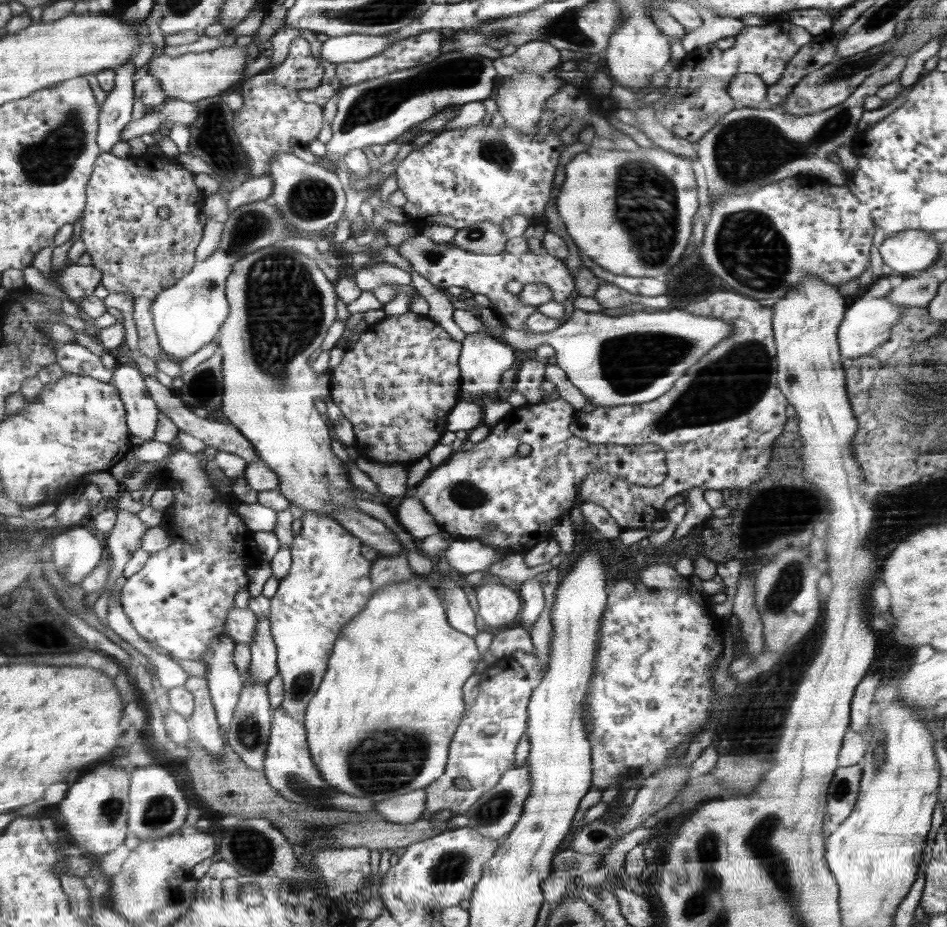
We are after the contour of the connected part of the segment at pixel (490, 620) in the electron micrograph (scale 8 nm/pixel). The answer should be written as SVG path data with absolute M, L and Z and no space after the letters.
M507 583L480 585L473 591L479 605L478 614L485 626L492 631L510 624L518 616L520 608L523 608L518 594L510 590Z

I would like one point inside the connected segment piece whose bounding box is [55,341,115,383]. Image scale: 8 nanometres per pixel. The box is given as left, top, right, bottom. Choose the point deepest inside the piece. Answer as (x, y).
(73, 357)

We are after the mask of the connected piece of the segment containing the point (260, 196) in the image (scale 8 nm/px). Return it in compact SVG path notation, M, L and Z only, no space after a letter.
M271 173L250 177L244 184L234 187L230 193L229 208L231 213L242 205L269 199L274 183Z

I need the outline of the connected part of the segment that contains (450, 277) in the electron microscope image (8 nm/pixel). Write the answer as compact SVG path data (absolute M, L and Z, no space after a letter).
M418 233L409 237L397 248L400 255L410 260L412 268L435 284L439 288L448 289L450 286L465 287L472 293L484 294L491 302L492 307L500 315L502 323L516 330L528 331L525 320L537 311L537 306L530 306L519 301L517 295L507 290L508 282L519 280L525 284L539 284L544 289L550 288L553 300L564 302L574 290L573 276L570 276L566 265L554 255L534 254L528 251L526 254L516 256L505 250L498 254L476 254L456 246L453 242L434 243L430 238Z

